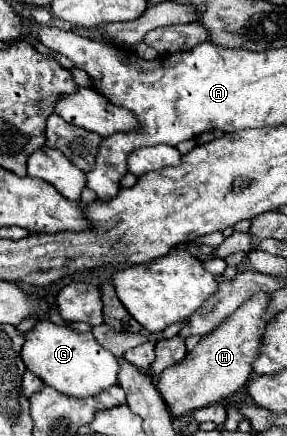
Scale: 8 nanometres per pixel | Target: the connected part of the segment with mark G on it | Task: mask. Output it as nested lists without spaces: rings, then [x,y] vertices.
[[[38,320],[30,332],[24,334],[22,362],[28,370],[34,372],[46,386],[56,388],[58,392],[74,398],[86,398],[102,392],[116,384],[118,360],[112,352],[102,348],[92,332],[76,332],[66,326],[58,326],[50,320]]]

